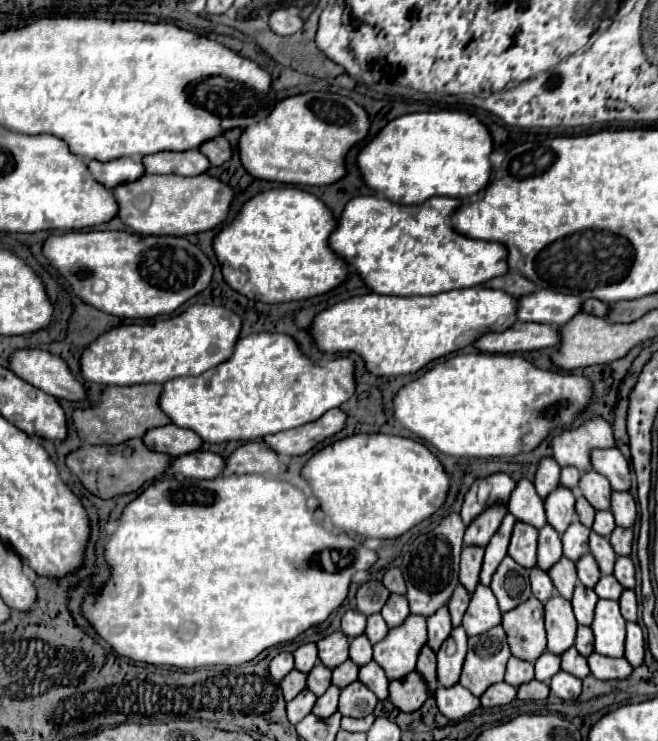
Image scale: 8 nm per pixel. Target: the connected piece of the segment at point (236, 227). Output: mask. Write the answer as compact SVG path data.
M302 189L262 191L242 203L234 219L212 239L224 281L248 299L262 303L298 301L340 285L348 267L328 249L328 233L336 225L330 209Z

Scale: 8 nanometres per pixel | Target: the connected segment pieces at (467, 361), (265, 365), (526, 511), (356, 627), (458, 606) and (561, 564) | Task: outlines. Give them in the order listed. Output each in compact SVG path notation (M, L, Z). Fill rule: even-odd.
M470 353L470 355L454 355L450 359L446 359L444 363L438 363L434 367L430 367L422 377L406 383L392 399L392 419L396 419L396 423L404 429L408 429L410 433L414 433L416 437L420 437L420 441L432 445L436 451L444 453L444 455L454 455L454 457L512 457L518 455L520 451L532 451L550 431L558 429L570 429L572 425L578 425L576 415L590 403L590 383L584 377L578 375L560 375L554 371L542 371L536 369L534 365L530 365L526 359L522 357L506 357L506 355L496 355L496 353Z
M256 333L236 341L232 355L198 377L178 377L164 383L158 407L172 425L194 431L204 443L256 441L284 429L294 429L338 407L354 393L354 355L312 361L300 353L296 341L282 333Z
M520 479L516 483L516 487L508 499L508 511L518 521L534 525L536 529L540 529L540 525L546 525L544 501L538 497L534 485L528 479Z
M346 611L342 621L340 621L340 629L348 635L348 637L358 637L364 633L364 625L366 625L366 615L360 611Z
M456 585L454 593L452 593L450 601L448 601L448 609L450 609L450 615L452 615L452 625L460 625L464 609L468 607L468 601L470 601L470 595L464 589L464 585Z
M562 557L556 565L552 565L552 569L548 571L548 575L550 575L550 579L552 579L554 589L558 591L558 595L564 597L564 599L570 599L572 597L572 589L574 589L576 581L578 581L574 561Z

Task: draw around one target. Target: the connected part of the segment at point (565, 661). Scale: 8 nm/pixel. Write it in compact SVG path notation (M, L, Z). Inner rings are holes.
M574 647L566 649L566 651L560 655L560 659L562 659L562 669L568 671L568 673L572 673L572 675L576 675L578 679L582 679L582 677L588 675L586 657L582 657L580 653L576 653Z

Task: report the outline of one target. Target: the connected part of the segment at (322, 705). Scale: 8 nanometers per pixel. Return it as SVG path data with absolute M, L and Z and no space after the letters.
M330 685L328 691L318 697L312 713L314 713L316 717L320 717L320 719L330 717L330 715L336 711L336 707L338 707L338 695L340 695L340 689L338 689L336 685Z

